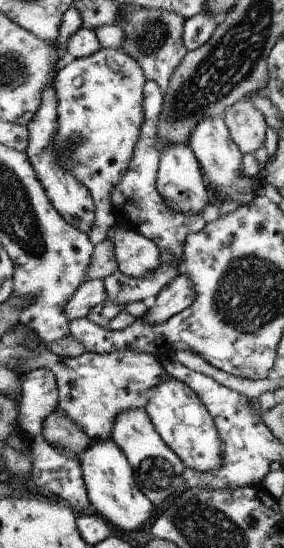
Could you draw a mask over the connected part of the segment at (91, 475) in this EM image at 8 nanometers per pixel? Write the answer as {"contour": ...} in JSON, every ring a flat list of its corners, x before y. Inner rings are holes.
{"contour":[[112,438,99,440,81,452,81,464,89,501,96,509,97,515,118,530,133,532,144,528,153,514,155,506,138,488,133,465,126,460,125,452,118,448]]}

